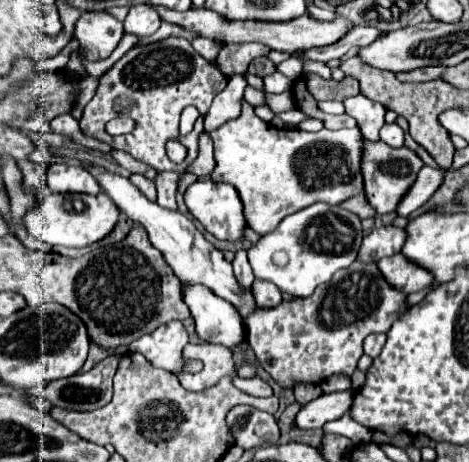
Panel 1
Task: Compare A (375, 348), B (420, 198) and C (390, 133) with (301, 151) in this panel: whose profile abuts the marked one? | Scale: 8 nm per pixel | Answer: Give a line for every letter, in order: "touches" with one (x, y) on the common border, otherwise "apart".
A: apart
B: apart
C: apart

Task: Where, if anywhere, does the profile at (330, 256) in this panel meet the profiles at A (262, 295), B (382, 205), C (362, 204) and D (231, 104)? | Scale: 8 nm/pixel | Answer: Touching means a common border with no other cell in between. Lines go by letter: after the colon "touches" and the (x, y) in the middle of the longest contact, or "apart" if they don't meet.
A: touches (270, 282)
B: apart
C: touches (351, 210)
D: apart

